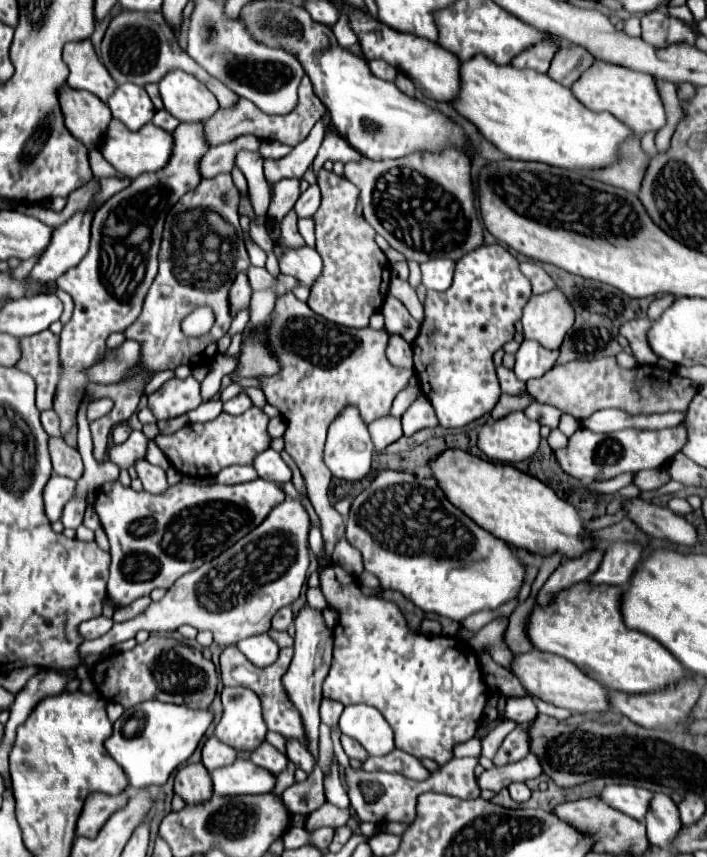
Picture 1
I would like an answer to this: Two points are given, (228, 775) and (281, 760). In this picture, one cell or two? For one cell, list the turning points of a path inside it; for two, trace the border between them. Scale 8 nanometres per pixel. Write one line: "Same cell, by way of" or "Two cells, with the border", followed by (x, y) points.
Two cells, with the border (250, 761), (253, 764), (256, 764), (257, 766), (260, 766), (261, 768), (268, 770), (269, 772), (271, 772), (273, 776), (276, 777)

